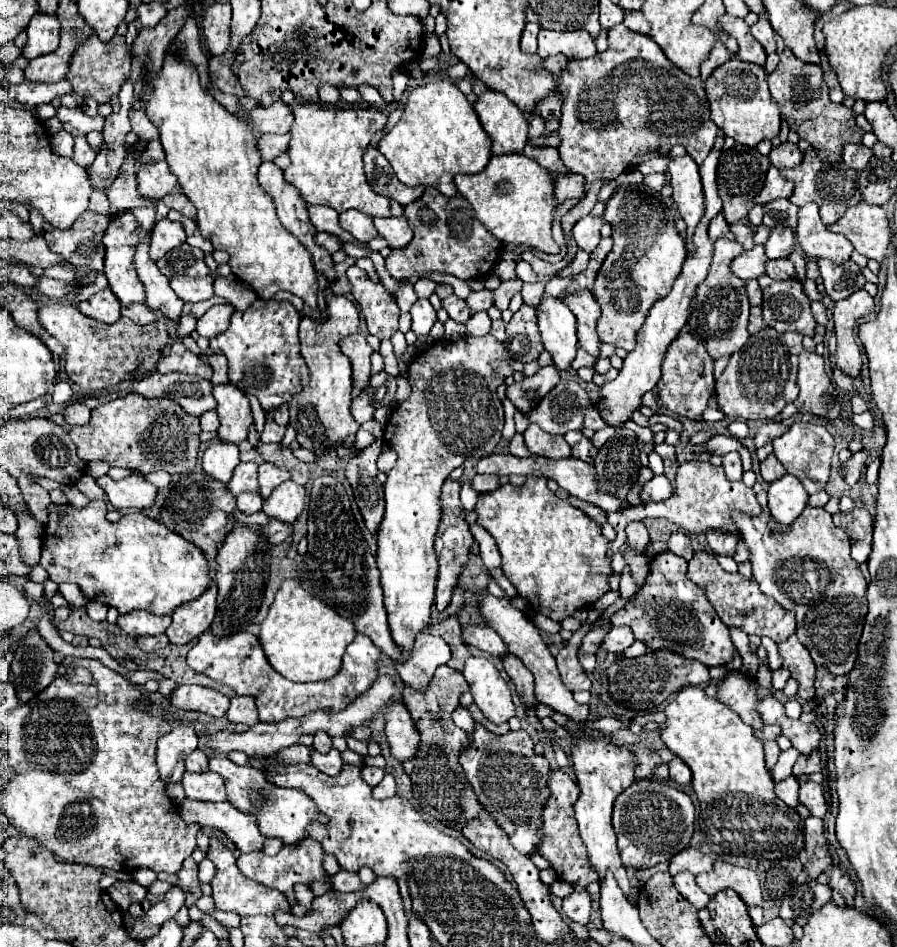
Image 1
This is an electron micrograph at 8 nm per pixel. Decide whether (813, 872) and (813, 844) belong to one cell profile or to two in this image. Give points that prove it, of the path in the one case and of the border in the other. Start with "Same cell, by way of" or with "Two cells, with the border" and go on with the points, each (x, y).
Same cell, by way of (810, 856)

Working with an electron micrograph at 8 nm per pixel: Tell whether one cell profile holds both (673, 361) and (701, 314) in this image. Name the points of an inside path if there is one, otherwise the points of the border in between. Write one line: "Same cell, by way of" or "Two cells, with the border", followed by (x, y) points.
Two cells, with the border (684, 330), (688, 331), (694, 338), (697, 338), (702, 343), (703, 349), (706, 349), (706, 352), (710, 355), (711, 360), (715, 361)

